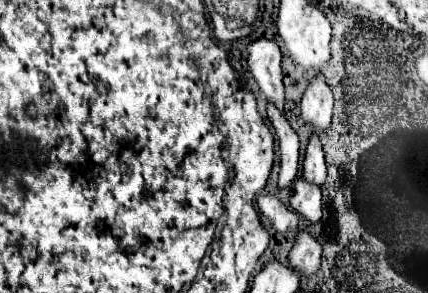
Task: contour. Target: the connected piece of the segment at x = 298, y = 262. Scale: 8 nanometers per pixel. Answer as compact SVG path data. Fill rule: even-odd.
M299 230L289 252L289 266L301 274L315 274L321 266L321 244L307 230Z

